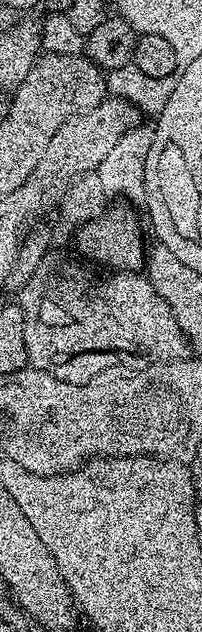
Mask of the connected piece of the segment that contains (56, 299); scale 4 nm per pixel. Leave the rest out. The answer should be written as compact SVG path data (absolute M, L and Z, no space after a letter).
M54 256L43 258L41 264L37 264L33 276L29 276L29 280L18 291L17 304L23 310L23 319L25 320L27 360L34 369L43 370L47 374L52 374L53 377L60 378L66 382L89 382L98 379L102 375L99 374L102 370L107 370L110 366L117 365L118 362L123 366L127 366L123 368L142 368L157 362L172 361L184 353L185 339L181 328L177 324L169 304L165 304L163 297L155 291L153 284L146 276L139 272L116 272L110 268L96 268L78 257L75 258L54 258Z

